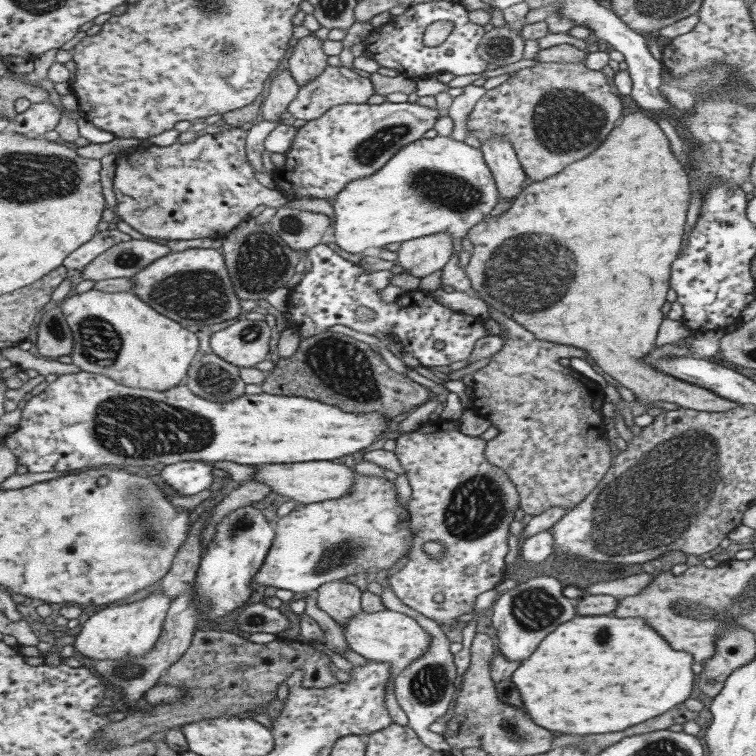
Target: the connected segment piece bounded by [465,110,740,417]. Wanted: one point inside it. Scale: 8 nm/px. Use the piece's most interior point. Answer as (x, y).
(608, 226)

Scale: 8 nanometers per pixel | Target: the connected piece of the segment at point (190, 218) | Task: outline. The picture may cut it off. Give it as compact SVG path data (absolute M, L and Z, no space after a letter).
M232 127L215 134L208 134L206 132L200 133L193 142L186 144L178 141L170 146L156 146L153 144L147 146L136 146L131 150L121 151L117 154L113 182L113 191L117 200L117 214L122 220L124 220L124 222L132 226L134 230L140 232L140 234L144 234L144 236L147 236L151 240L166 242L169 240L194 240L194 238L222 239L226 234L232 231L233 228L236 228L238 224L250 218L250 212L252 212L254 208L258 208L258 206L262 206L262 204L268 208L276 209L284 206L288 201L290 201L290 197L276 189L267 188L256 180L252 164L247 157L246 133L247 130L242 129L242 127Z

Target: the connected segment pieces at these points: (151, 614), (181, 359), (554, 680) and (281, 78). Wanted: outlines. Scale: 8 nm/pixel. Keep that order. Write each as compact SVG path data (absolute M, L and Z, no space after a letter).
M162 591L152 592L144 599L129 604L109 605L90 613L81 626L81 631L72 643L77 656L84 660L110 659L146 656L157 642L173 600Z
M91 289L66 298L60 307L73 334L73 349L70 354L72 364L83 372L114 378L120 385L157 392L168 391L184 383L189 366L198 355L199 338L195 332L156 312L130 291L106 293Z
M574 616L552 634L513 672L512 682L522 694L534 724L562 734L620 732L682 704L694 686L693 657L672 650L670 644L646 624L646 620L620 620L616 616Z
M288 69L276 73L268 86L268 96L261 106L264 118L269 121L282 121L280 114L287 110L288 104L298 94L299 87Z

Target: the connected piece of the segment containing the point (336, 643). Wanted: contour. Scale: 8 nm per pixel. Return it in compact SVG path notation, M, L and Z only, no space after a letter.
M309 591L310 595L304 598L306 600L306 609L304 614L314 619L325 633L325 644L332 652L345 656L348 653L348 643L345 639L343 628L328 616L327 612L317 607L317 592Z

